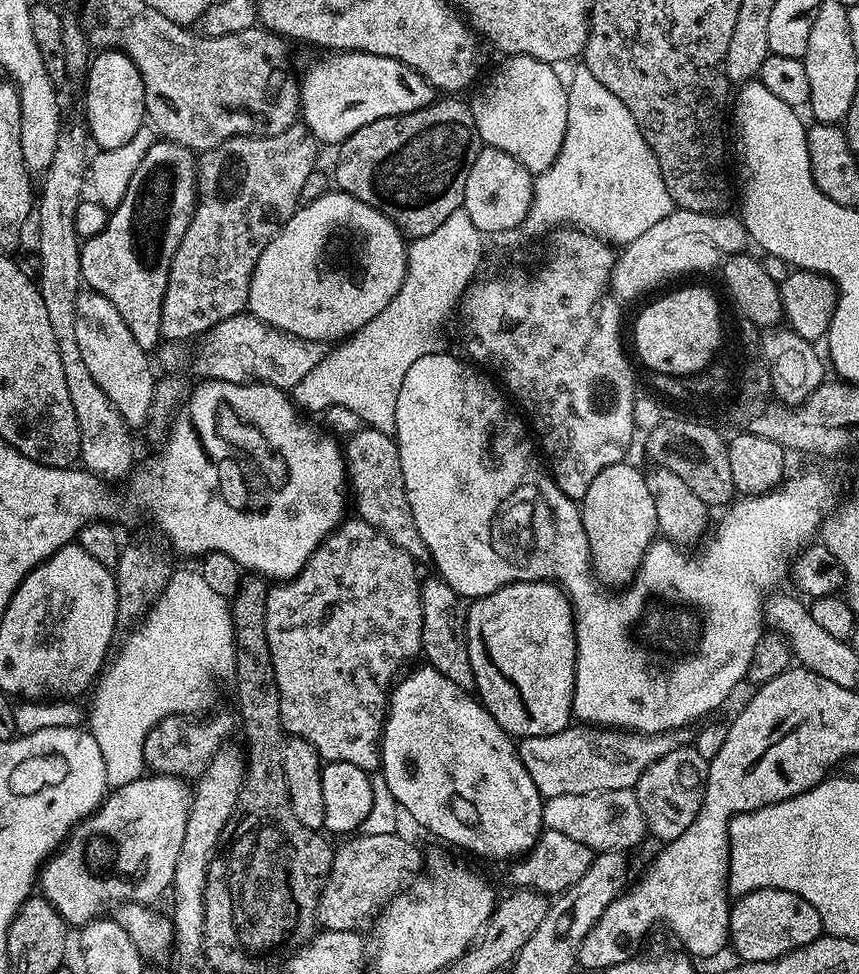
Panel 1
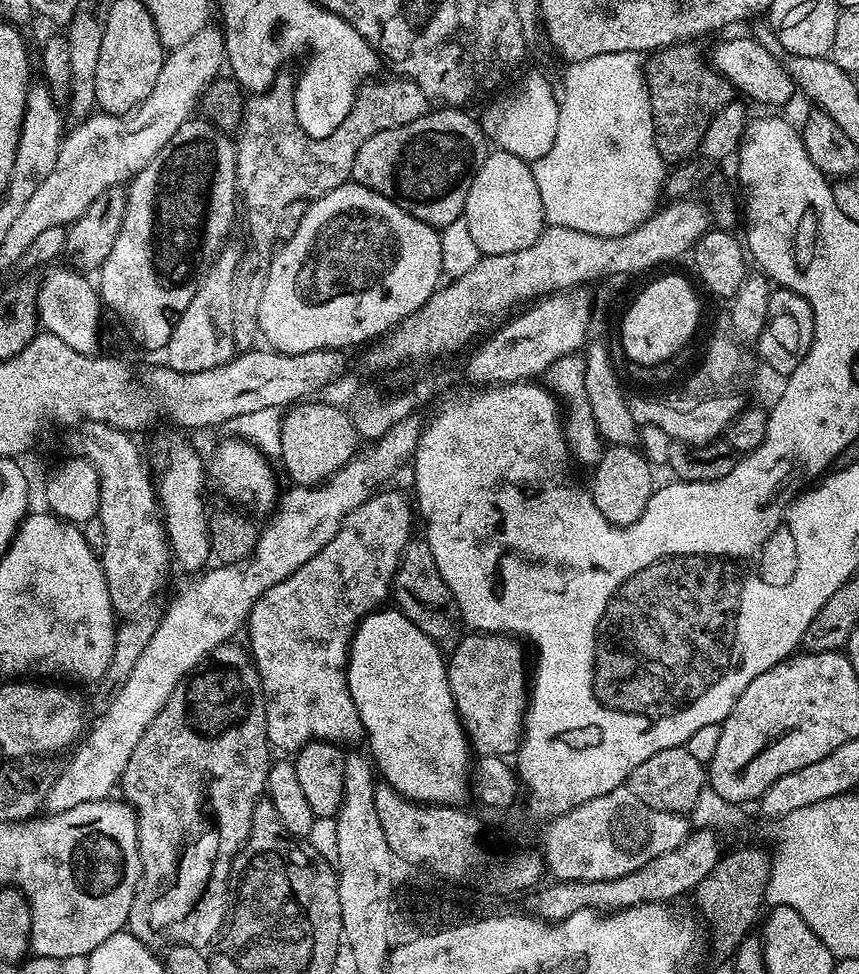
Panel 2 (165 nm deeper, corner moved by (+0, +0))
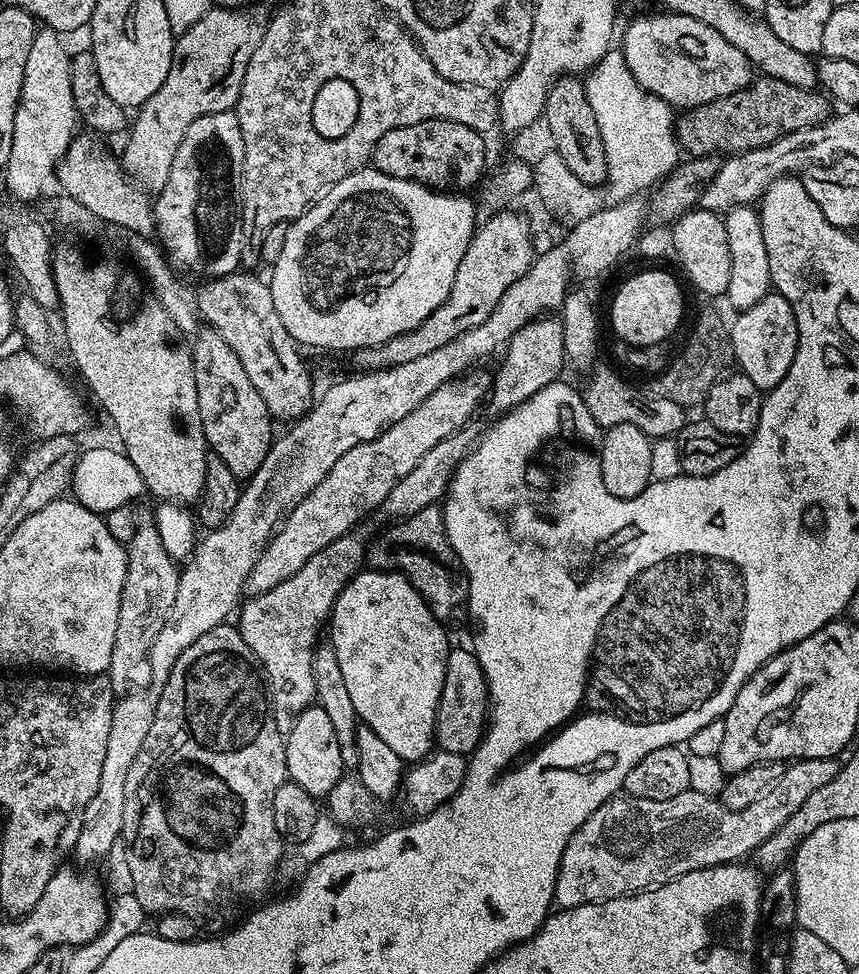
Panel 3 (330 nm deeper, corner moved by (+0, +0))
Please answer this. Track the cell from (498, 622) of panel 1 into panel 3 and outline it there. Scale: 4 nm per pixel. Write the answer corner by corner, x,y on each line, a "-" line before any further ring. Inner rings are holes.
453,647
448,654
446,670
444,671
444,685
440,701
436,707
436,738
435,743
439,750
453,752
460,756
471,754
476,751
480,741
484,739
486,721
490,716
490,689
482,666
478,662
475,651

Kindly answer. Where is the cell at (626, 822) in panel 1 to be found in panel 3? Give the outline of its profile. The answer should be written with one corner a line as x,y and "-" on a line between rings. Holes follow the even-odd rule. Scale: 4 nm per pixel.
831,756
814,758
813,760
797,760
789,763
785,767
784,773
769,786
768,791
763,792
750,806
746,806
746,810
738,810
737,812
725,808
715,795
698,794
691,790
665,800
647,800
646,798
634,798
627,794
617,794
602,806
598,806
598,810
594,810
594,814
590,814
590,818
586,818
586,822
582,822
582,826
578,826
578,830
570,838
570,842
566,842
566,850
562,850
562,862
558,866
558,874
556,875
555,903
561,909
577,908
583,904
601,904
603,900
613,900
619,896
630,896
633,892
647,892
649,888
654,888
658,884
664,884
667,880
673,880
687,872
702,870
703,868
713,868
716,864
730,864
743,861
745,858
751,857
755,853
756,848
774,830
778,830
778,826
782,826
782,822
786,822
786,818
790,818
790,814
794,814
794,810
798,810
798,806
802,806
802,802
806,802
806,798
810,798
810,794
814,794
814,790
819,790
822,786
826,786
826,782
831,782
834,779
834,774
840,772
840,766
841,761

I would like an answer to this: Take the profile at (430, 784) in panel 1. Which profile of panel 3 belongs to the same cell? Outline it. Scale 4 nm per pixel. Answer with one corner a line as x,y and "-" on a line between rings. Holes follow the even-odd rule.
361,570
353,576
350,584
344,586
344,589
338,594
336,604
332,607
330,617
332,636
330,636
330,643
334,646
334,650
338,654
338,666
342,666
342,678
346,682
346,691
350,693
350,702
354,702
354,710
356,711
359,723
365,728
374,730
374,734
378,734
378,738
382,738
387,745
393,748
394,754
398,754
400,761
417,762
428,756
434,748
436,738
436,707
440,701
442,686
444,685
444,671
446,670
446,662
448,661
450,643
448,644
448,636
444,633
446,631
445,625
436,619
436,616
430,610
430,606
420,597
420,592
408,581
408,577
399,570
387,571
367,572
367,570

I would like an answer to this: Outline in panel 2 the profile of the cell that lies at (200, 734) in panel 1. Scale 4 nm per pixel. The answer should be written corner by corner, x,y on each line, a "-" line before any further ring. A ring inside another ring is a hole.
227,642
218,646
195,669
184,677
177,688
170,694
169,701
162,707
161,712
152,722
142,738
135,746
130,760
126,763
119,787
124,787
123,799
132,805
136,812
136,829
138,830
138,846
140,847
140,867
142,875
140,886
136,890
136,897
130,906
127,931
131,932
138,942
142,942
153,950
167,950
174,944
194,946
201,950
207,949
217,939
223,929
226,918
223,915
224,877
228,873
228,860
240,840
249,833
252,815
256,809
257,800
265,795
268,783
268,769
274,763
274,752
268,742
266,734
266,710
264,709
264,692
260,688
260,676
256,672
256,665
249,653
236,645
236,642

